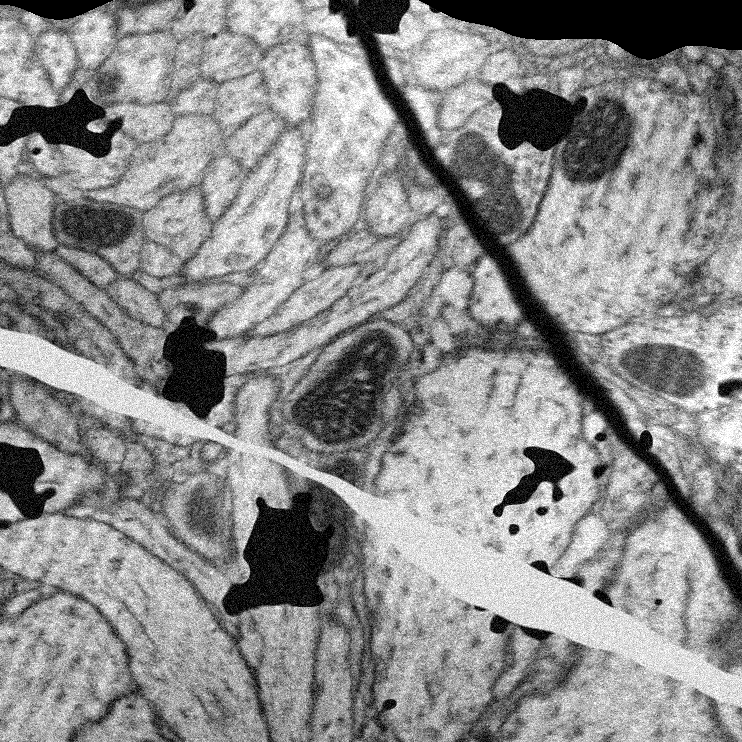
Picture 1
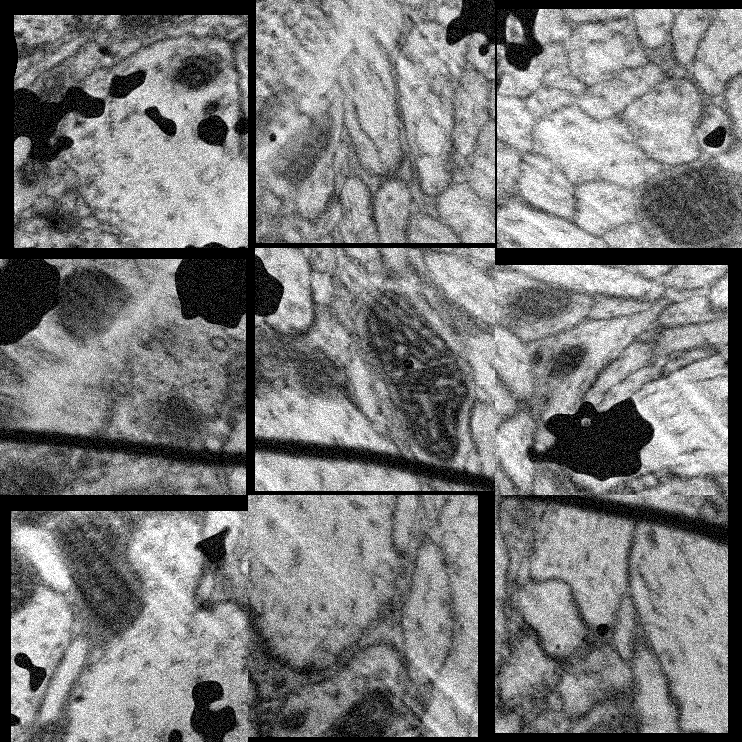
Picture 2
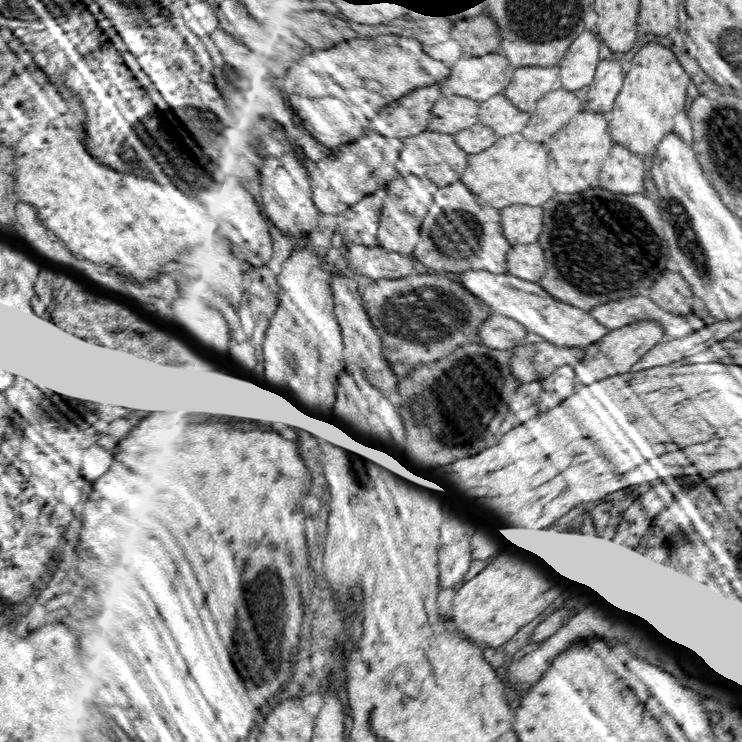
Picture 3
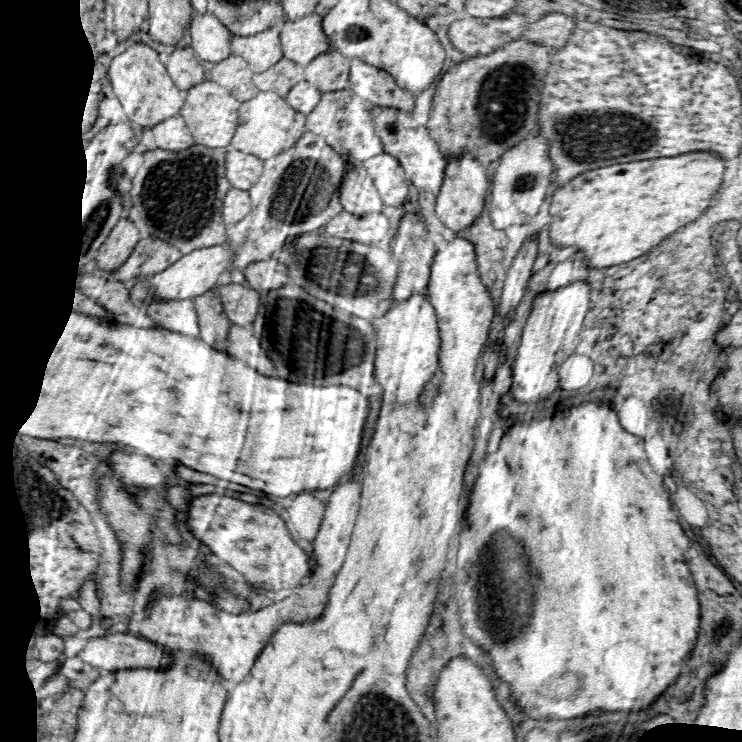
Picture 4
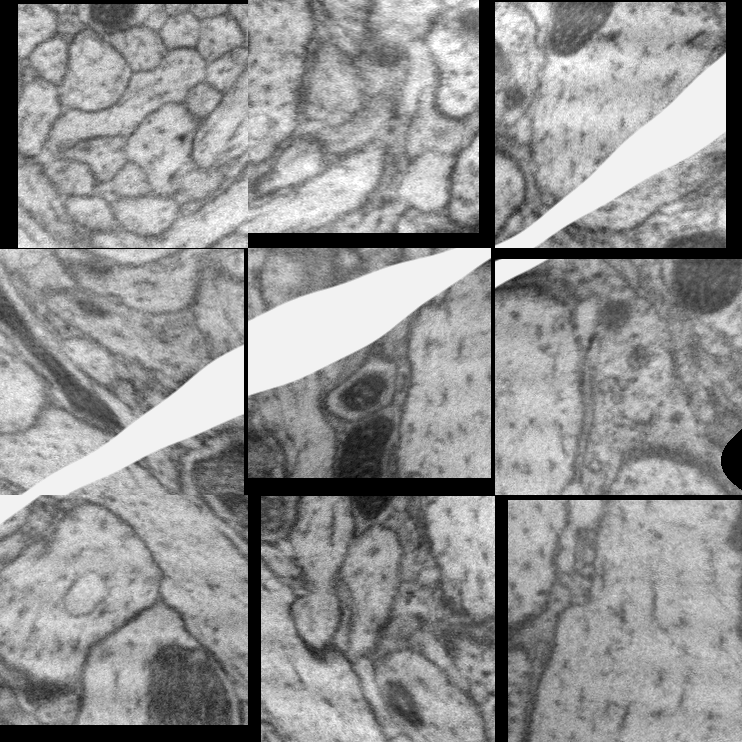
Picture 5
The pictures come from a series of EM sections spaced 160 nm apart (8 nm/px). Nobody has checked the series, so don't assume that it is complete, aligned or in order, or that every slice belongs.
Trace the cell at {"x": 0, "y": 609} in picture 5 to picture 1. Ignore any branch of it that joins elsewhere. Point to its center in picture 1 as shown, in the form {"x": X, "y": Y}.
{"x": 29, "y": 677}

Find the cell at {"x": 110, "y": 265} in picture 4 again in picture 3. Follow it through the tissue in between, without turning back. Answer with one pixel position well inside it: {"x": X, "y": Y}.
{"x": 669, "y": 291}

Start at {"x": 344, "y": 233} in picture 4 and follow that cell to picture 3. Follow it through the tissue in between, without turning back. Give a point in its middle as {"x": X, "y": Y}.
{"x": 380, "y": 262}

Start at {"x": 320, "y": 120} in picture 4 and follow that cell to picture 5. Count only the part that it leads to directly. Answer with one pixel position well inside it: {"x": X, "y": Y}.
{"x": 219, "y": 35}

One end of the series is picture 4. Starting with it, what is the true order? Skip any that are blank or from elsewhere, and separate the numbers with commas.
4, 3, 2, 1, 5

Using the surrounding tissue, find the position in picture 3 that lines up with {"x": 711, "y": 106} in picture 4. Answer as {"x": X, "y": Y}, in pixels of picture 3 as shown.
{"x": 72, "y": 120}

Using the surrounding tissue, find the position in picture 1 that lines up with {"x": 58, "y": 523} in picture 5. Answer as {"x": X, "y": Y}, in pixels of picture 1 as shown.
{"x": 24, "y": 592}

